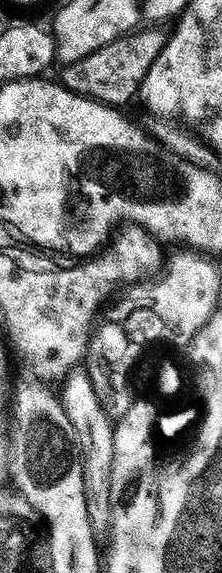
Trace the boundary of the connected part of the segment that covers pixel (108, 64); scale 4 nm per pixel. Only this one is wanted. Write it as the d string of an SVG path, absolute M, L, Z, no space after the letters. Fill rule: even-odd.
M152 28L156 30L148 31L141 29L137 38L121 36L117 38L115 42L110 43L108 46L102 47L101 50L90 55L88 58L82 59L80 62L76 62L69 65L64 70L64 78L62 78L63 85L68 87L76 94L80 94L82 97L92 98L94 101L102 102L108 106L117 108L124 108L127 102L137 101L138 95L141 93L144 78L148 75L148 70L154 64L156 57L163 52L164 43L166 41L166 34L158 30L160 28Z

